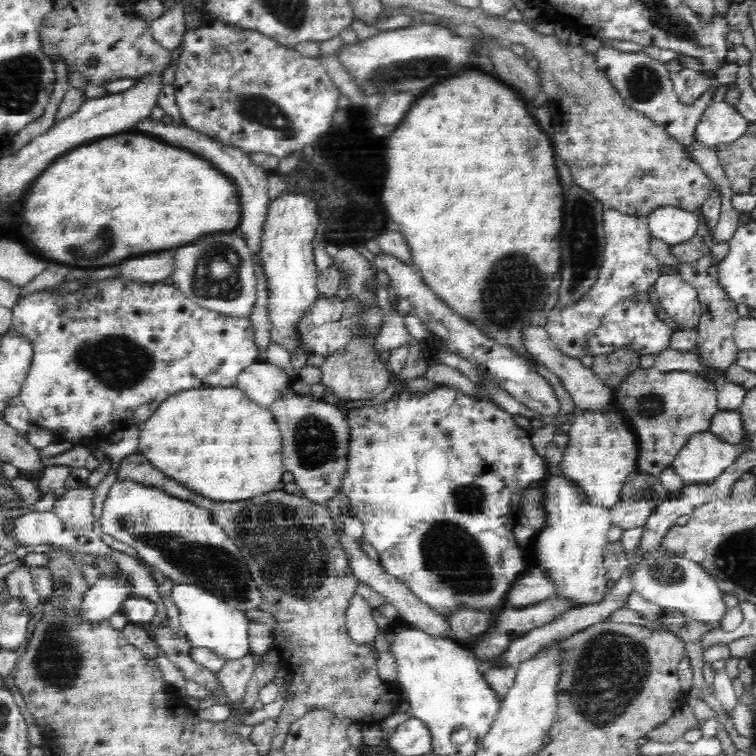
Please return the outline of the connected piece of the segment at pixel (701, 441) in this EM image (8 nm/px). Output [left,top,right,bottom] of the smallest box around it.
[673,431,738,486]

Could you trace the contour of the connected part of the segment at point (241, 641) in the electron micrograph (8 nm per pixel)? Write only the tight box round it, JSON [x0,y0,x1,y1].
[171,586,252,663]

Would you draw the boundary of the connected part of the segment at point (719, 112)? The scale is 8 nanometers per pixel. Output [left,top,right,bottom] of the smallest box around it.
[693,101,749,153]

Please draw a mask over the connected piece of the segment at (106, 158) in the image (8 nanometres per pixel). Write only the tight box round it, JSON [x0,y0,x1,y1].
[22,132,243,269]

